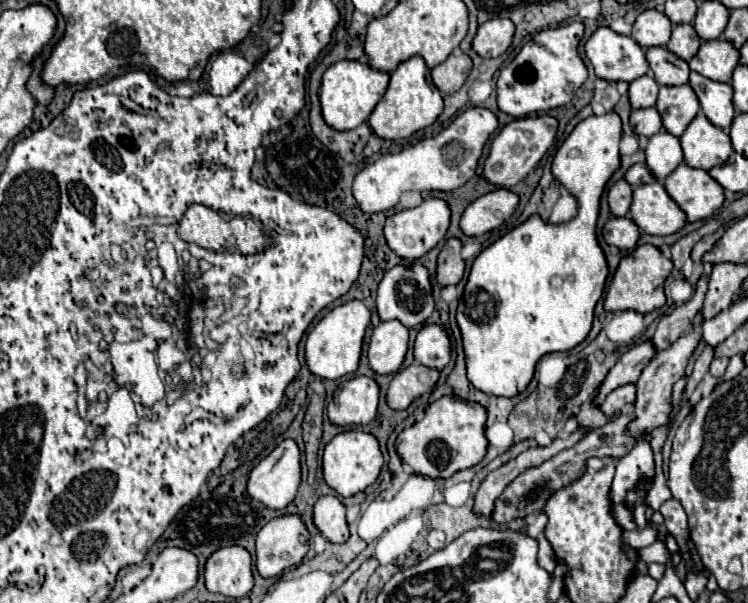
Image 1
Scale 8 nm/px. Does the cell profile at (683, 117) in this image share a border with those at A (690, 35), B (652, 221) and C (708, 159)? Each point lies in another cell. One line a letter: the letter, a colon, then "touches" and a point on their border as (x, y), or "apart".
A: apart
B: apart
C: touches (689, 123)

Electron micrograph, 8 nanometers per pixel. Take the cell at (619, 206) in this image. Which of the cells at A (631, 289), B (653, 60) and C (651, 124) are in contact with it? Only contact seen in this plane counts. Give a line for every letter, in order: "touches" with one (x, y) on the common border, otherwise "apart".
A: apart
B: apart
C: apart

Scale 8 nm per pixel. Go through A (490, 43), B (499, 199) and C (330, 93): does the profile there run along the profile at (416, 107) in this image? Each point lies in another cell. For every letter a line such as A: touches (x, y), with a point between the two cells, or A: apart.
A: apart
B: apart
C: touches (381, 97)

